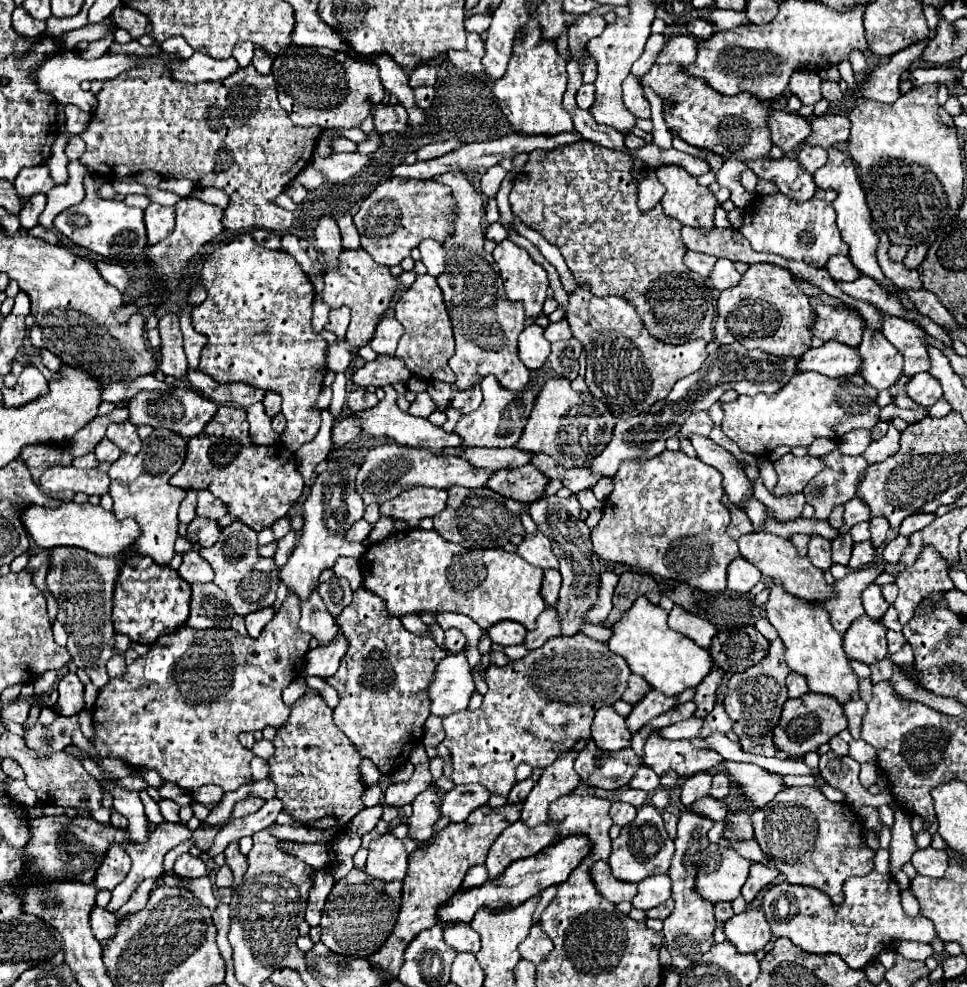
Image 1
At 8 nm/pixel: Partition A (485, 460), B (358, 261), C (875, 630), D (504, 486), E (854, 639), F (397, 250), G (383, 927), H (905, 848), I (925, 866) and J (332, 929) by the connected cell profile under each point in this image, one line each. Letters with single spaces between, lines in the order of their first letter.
A
B
C E
D
F
G J
H
I

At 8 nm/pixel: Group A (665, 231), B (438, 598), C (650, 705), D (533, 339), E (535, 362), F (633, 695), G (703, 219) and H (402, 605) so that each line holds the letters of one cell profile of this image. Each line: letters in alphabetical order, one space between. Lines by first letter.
A
B H
C
D E
F
G

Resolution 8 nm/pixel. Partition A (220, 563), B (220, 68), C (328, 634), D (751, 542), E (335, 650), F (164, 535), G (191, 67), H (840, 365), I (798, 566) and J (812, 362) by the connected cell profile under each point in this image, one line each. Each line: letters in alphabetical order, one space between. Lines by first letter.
A
B G
C
D I
E
F
H J

